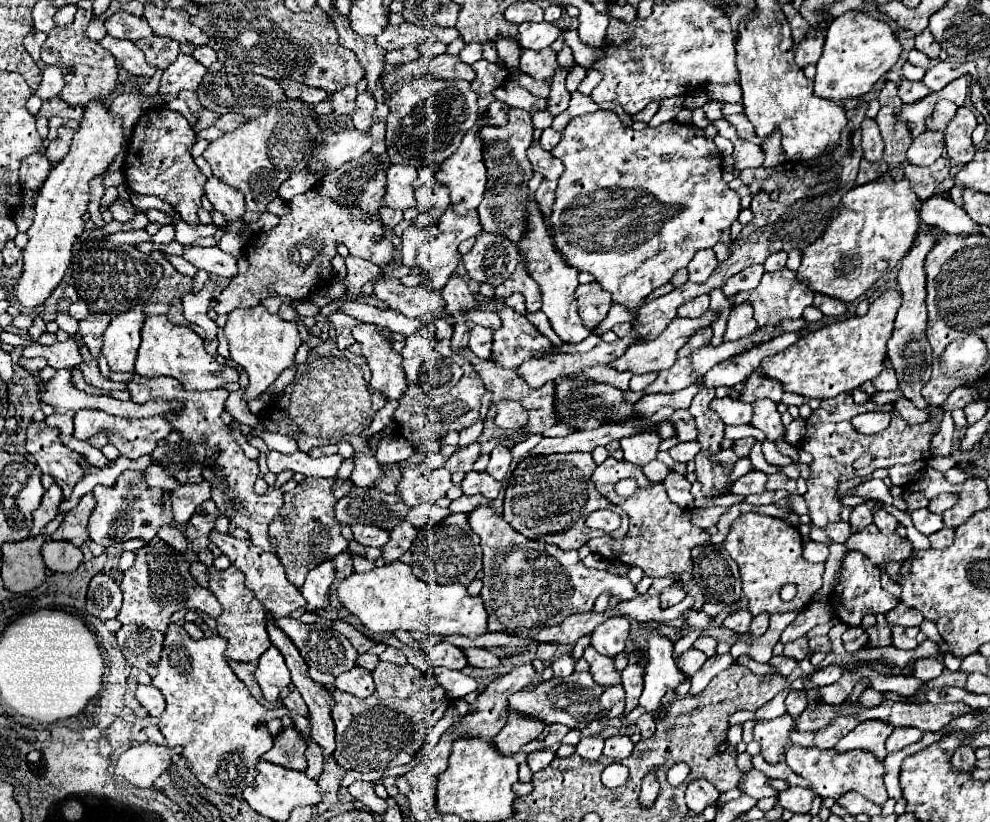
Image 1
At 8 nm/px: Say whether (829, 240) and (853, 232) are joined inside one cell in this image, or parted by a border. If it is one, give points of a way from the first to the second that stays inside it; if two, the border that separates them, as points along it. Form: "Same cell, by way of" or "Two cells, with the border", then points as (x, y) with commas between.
Same cell, by way of (842, 237)

